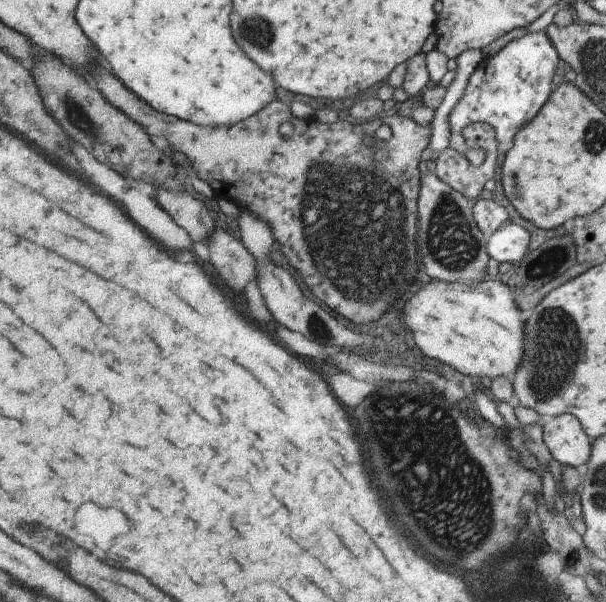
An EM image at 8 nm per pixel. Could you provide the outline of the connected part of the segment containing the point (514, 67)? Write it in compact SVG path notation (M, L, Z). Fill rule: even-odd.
M546 31L527 32L506 49L484 60L470 76L461 99L450 109L447 123L450 147L457 154L463 131L475 122L485 122L495 128L496 142L511 147L515 134L527 125L549 99L559 54Z

